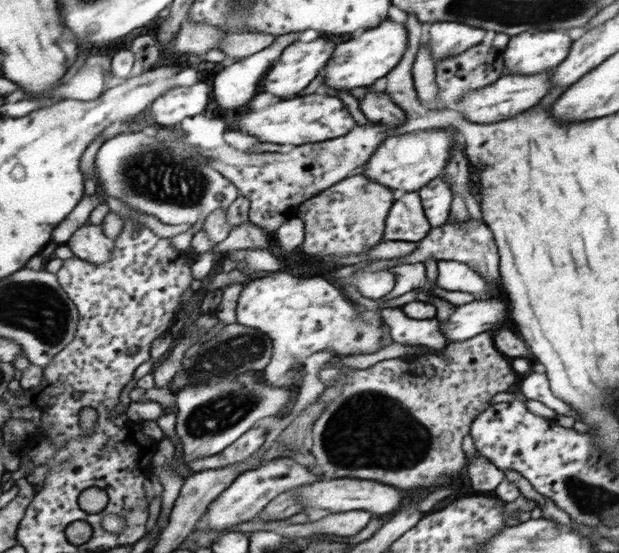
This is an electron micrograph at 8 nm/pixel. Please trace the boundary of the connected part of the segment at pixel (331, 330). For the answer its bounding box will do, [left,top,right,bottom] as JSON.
[236,270,389,392]

